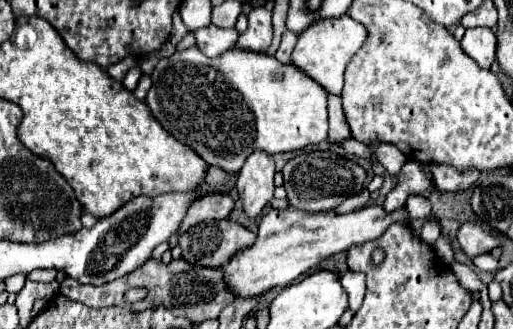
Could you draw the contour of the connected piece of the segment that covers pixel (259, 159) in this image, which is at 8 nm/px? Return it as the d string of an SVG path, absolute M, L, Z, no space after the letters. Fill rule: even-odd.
M253 152L247 158L245 166L239 170L235 188L247 218L257 220L263 208L267 208L269 202L273 200L275 190L273 174L275 174L273 158L263 152Z

